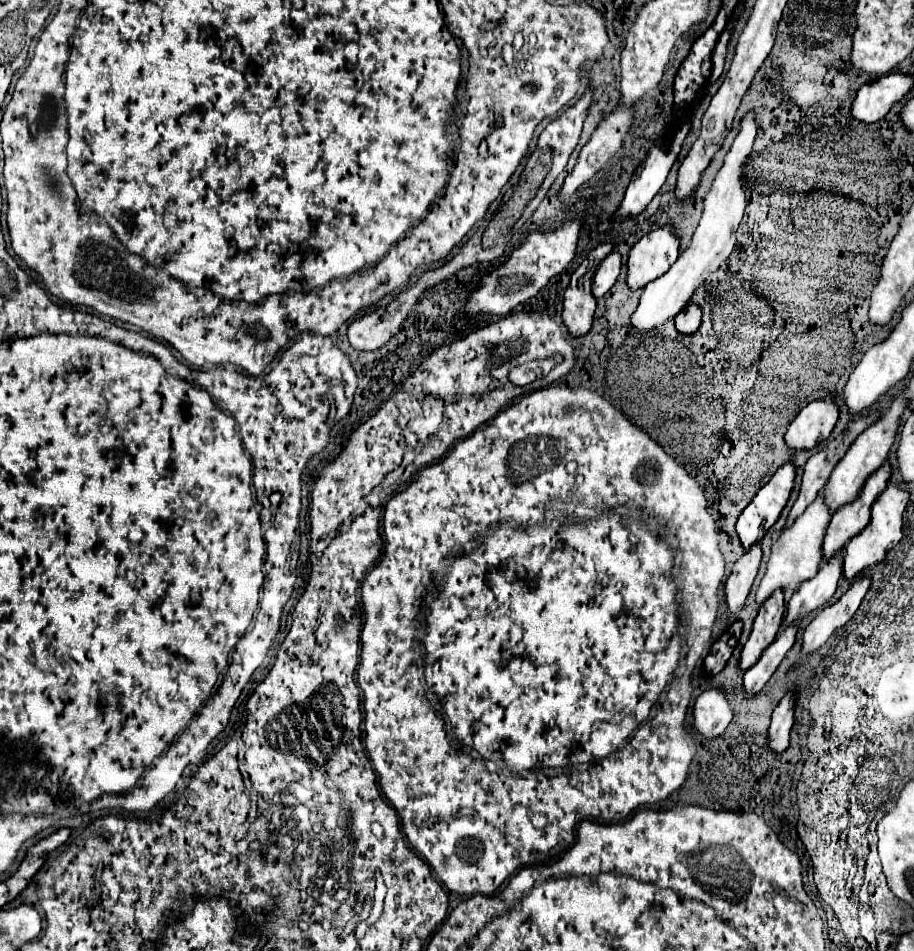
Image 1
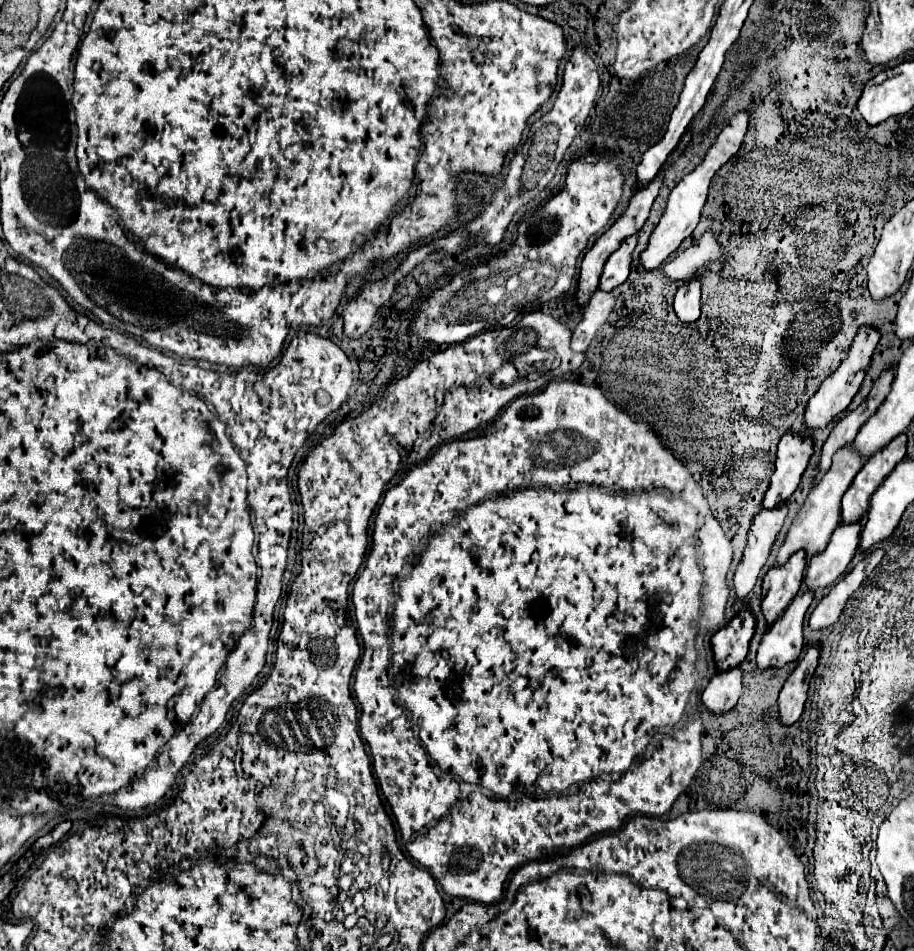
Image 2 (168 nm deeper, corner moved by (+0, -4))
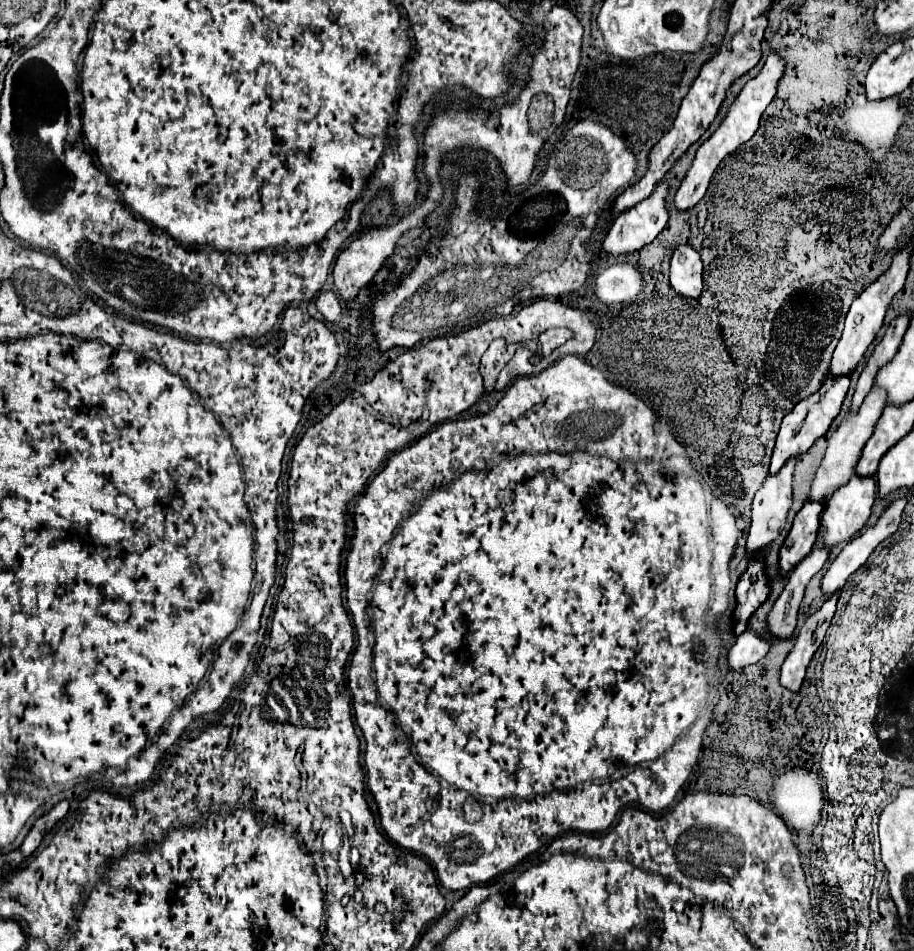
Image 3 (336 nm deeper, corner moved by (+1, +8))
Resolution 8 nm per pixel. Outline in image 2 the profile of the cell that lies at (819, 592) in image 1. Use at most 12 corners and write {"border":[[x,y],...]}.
{"border":[[862,524],[838,526],[808,560],[808,590],[830,588],[860,544]]}

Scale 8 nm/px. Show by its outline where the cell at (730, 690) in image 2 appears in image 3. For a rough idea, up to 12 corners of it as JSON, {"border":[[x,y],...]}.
{"border":[[747,628],[729,650],[729,668],[741,670],[769,652],[769,640]]}

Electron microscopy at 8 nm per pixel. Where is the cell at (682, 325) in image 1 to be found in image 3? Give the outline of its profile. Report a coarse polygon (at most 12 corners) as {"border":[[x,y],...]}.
{"border":[[681,244],[671,256],[671,286],[699,298],[703,264],[697,250]]}

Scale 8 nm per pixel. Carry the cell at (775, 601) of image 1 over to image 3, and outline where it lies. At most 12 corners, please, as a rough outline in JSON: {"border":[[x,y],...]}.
{"border":[[807,500],[779,552],[783,574],[813,550],[825,500]]}

